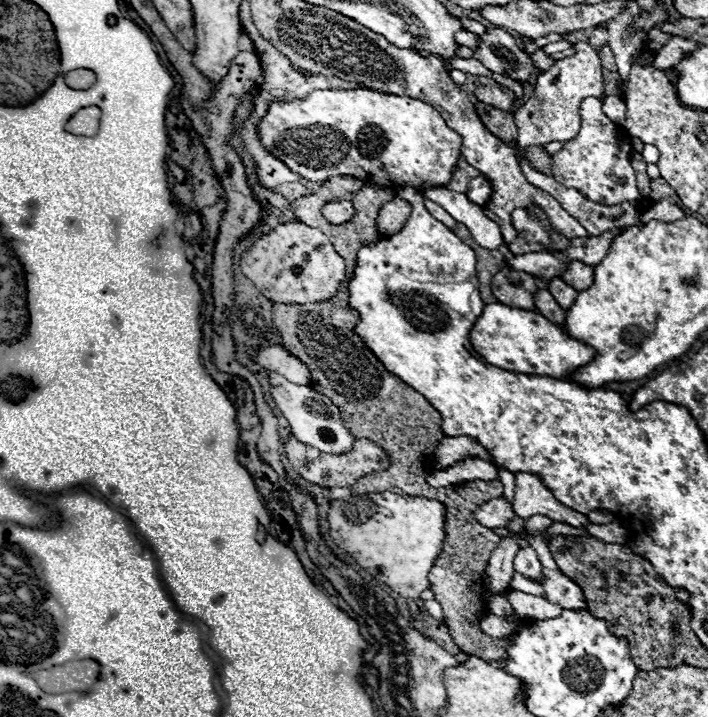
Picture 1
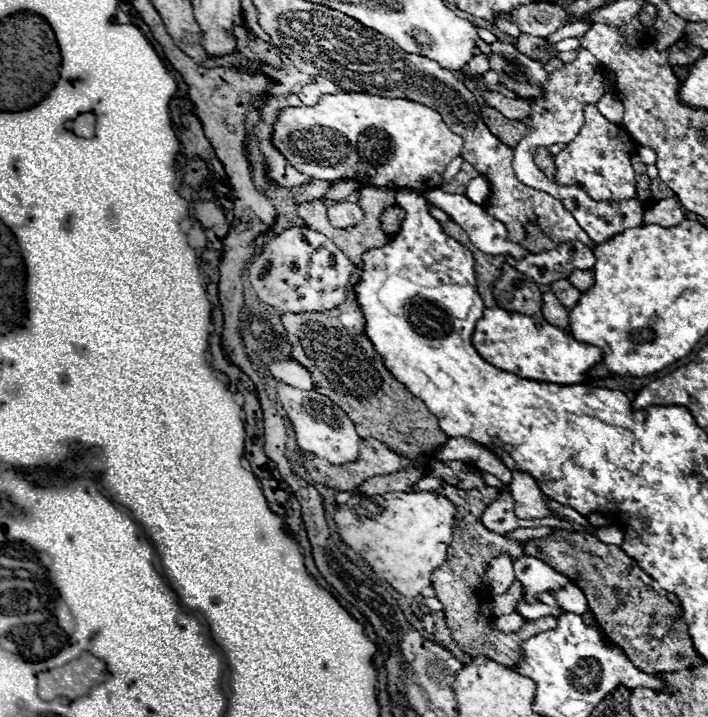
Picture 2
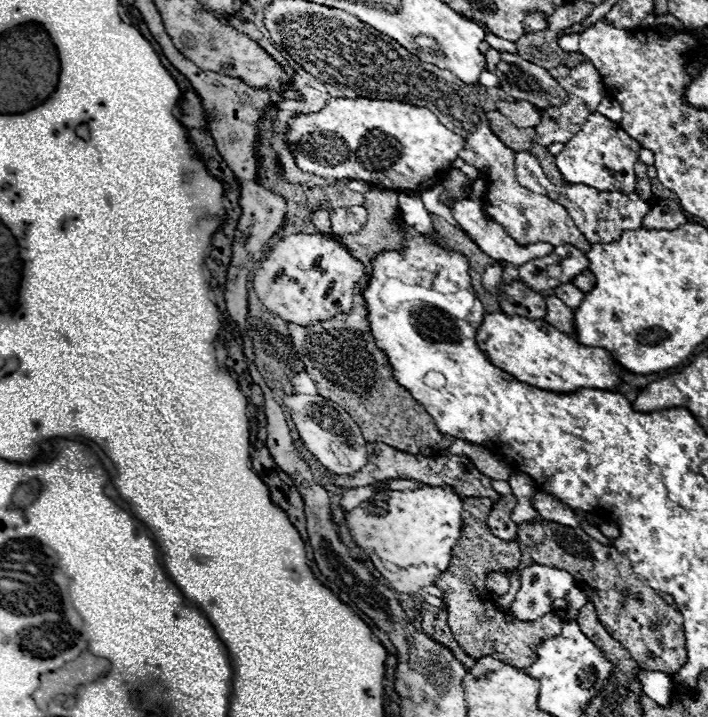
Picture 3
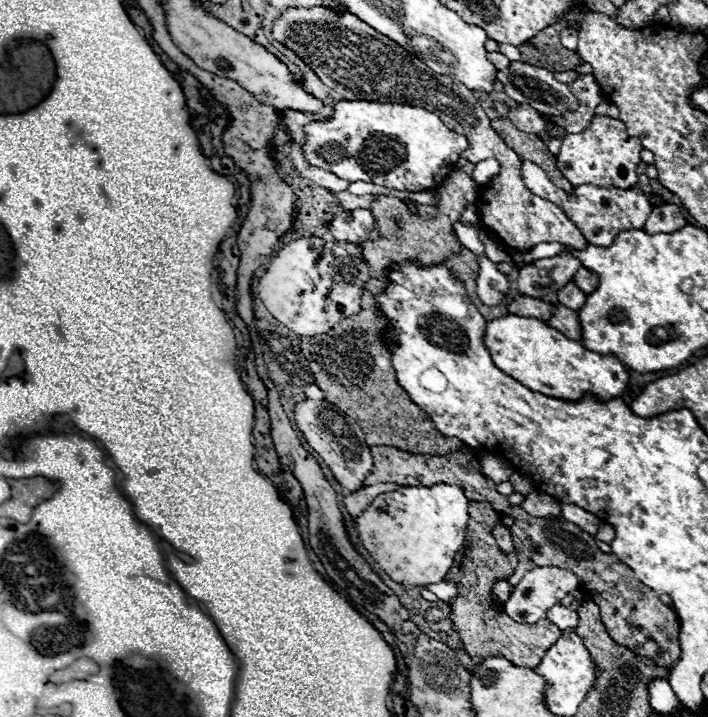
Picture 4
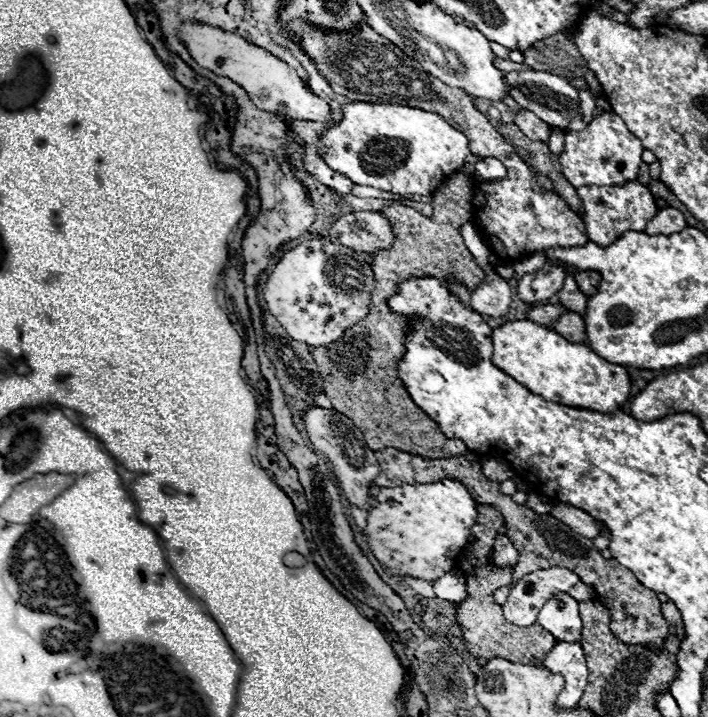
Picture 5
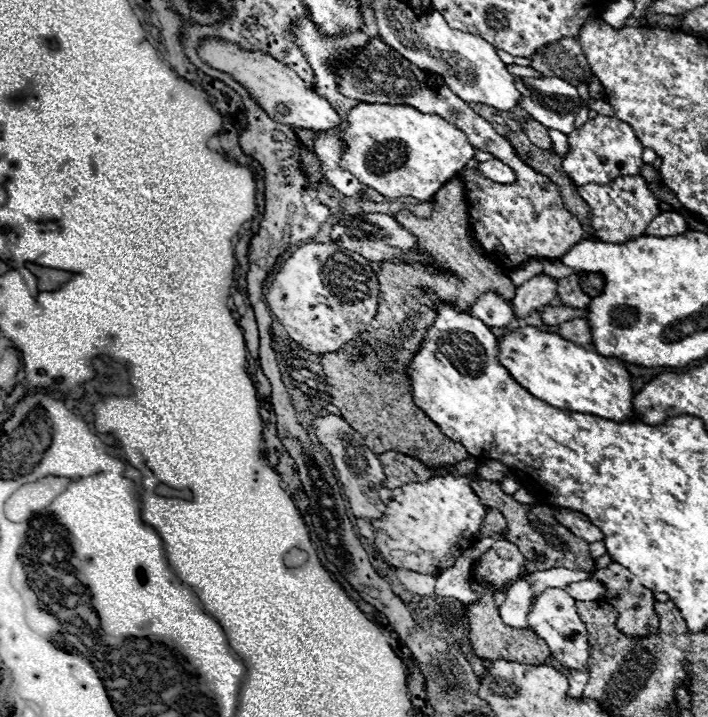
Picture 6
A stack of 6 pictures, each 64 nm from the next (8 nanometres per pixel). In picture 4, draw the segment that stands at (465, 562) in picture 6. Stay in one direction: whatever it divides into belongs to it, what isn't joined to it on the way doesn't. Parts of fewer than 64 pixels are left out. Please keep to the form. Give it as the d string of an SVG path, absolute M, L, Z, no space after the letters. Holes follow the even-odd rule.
M442 580L442 582L436 582L436 584L432 584L432 586L426 586L430 592L434 592L442 602L450 602L454 596L456 596L456 584L452 584L452 582L446 582L446 580Z

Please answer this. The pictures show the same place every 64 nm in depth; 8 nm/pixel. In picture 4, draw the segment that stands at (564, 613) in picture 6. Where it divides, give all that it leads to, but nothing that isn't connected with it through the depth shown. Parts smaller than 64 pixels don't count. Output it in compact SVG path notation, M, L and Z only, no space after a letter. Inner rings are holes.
M556 604L554 608L550 608L550 610L546 612L546 616L548 616L560 630L576 628L576 626L578 626L576 604L570 604L570 606L560 606L560 604Z

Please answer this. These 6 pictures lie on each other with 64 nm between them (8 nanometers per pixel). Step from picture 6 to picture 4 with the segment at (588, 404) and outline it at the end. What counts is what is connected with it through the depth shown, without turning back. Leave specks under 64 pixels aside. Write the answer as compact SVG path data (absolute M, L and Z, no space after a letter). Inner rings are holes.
M502 316L486 322L484 330L486 350L492 354L494 364L522 382L534 392L546 392L552 398L578 400L584 392L594 392L596 396L608 400L622 396L628 386L628 372L622 362L612 354L600 354L584 348L580 342L566 338L562 332L550 328L546 322L522 316Z

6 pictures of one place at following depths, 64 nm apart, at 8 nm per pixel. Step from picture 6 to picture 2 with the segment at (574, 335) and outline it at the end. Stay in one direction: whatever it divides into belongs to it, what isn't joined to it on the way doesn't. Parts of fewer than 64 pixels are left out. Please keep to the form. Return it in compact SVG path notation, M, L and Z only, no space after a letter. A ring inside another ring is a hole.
M552 292L542 294L542 316L560 330L568 330L568 308L564 308Z

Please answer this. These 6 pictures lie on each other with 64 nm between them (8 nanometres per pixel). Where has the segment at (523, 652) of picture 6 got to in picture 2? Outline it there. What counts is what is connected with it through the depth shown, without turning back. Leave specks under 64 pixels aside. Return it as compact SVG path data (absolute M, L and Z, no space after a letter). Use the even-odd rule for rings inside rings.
M470 490L470 502L464 502L462 508L462 516L456 514L456 530L452 536L452 542L448 544L448 556L454 558L446 558L440 568L436 568L430 576L432 580L432 588L436 592L436 598L442 602L444 606L444 616L446 616L446 624L454 636L454 642L462 648L462 652L474 656L488 656L494 662L500 662L504 666L514 666L518 662L520 656L520 644L534 636L536 632L542 630L550 630L556 626L556 618L548 616L542 620L528 620L520 630L510 632L510 634L502 634L502 632L494 632L492 630L492 620L494 614L490 610L490 590L484 584L482 576L490 564L490 560L498 554L498 552L508 552L512 556L512 560L516 560L522 554L522 546L516 540L508 540L500 534L490 532L488 528L484 528L484 524L474 516L480 514L492 500L482 496L478 490Z

